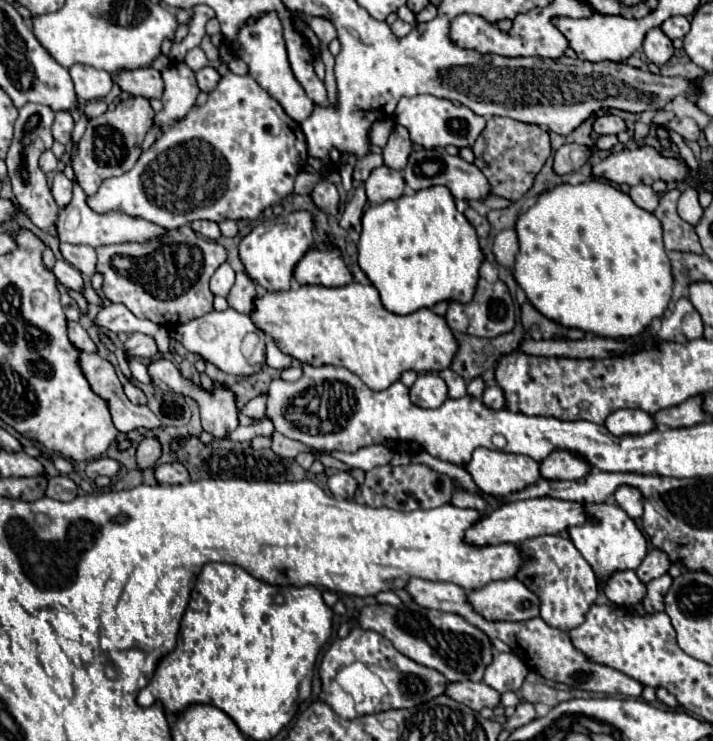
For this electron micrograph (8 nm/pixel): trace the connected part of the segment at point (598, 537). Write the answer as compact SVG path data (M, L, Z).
M602 502L602 504L584 504L586 506L586 512L588 516L596 518L598 524L584 524L584 526L576 526L576 528L570 528L568 534L574 542L574 546L582 552L584 560L592 566L594 574L596 574L596 582L600 588L606 586L608 578L614 574L614 572L620 572L620 570L636 570L646 552L648 552L648 542L646 542L646 536L644 532L636 526L636 522L632 518L628 518L628 514L624 514L624 510L616 504L610 504L610 502Z

